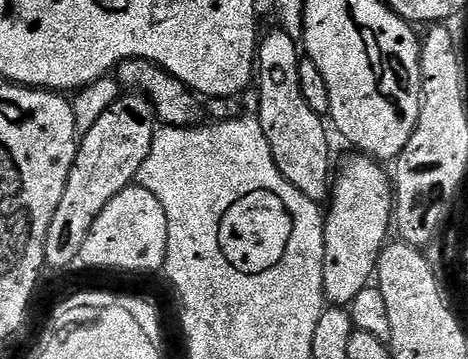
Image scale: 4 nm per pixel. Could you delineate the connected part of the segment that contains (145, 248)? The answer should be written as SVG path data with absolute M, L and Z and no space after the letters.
M133 183L123 189L94 219L86 243L82 243L79 264L88 269L125 269L128 273L152 273L163 270L168 242L166 211L148 189Z

